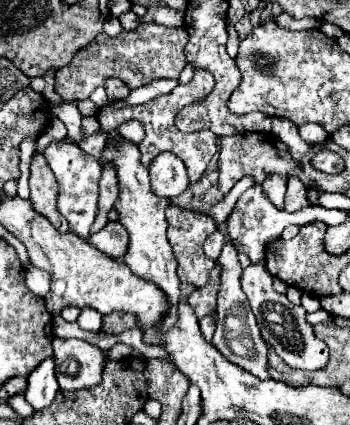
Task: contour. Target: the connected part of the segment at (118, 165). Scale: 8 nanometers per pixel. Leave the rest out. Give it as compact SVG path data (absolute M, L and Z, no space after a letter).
M120 138L118 142L106 144L100 154L100 164L112 164L118 176L118 200L114 204L114 210L118 212L120 222L126 226L130 244L128 252L124 256L124 264L138 276L154 282L158 288L162 288L170 300L168 316L164 318L164 328L172 328L176 322L176 308L180 300L180 278L176 276L176 258L172 254L172 248L166 238L166 218L164 210L170 204L168 198L158 198L152 194L148 184L148 168L140 162L140 150L134 142Z

